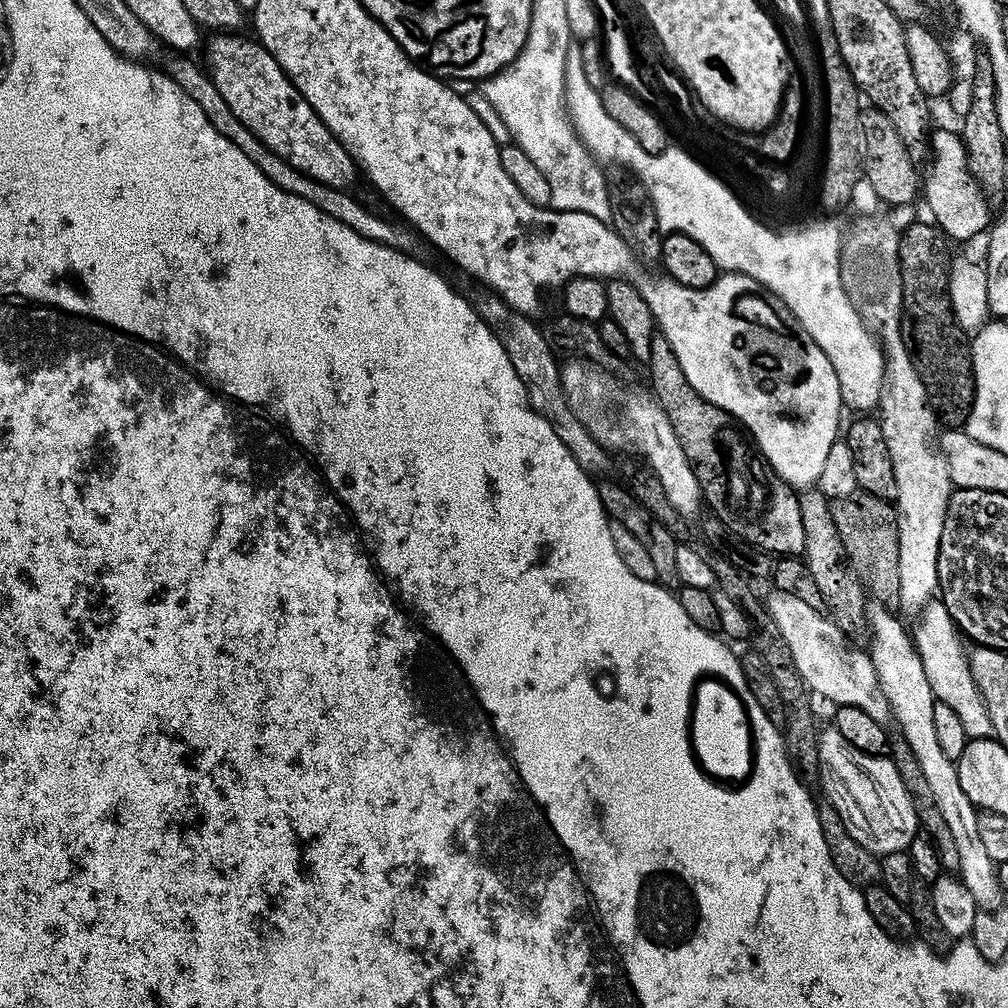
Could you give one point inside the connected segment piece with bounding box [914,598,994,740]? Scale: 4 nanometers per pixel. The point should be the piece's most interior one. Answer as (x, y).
(948, 665)

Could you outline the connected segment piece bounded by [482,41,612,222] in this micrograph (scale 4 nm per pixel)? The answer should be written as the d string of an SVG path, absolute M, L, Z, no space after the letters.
M526 42L520 57L509 68L483 81L484 100L496 111L496 116L508 127L513 136L515 147L526 150L530 159L537 164L538 170L546 174L552 191L552 207L557 212L577 212L590 214L594 218L608 222L612 218L610 194L608 193L609 177L604 176L605 169L601 161L588 151L580 133L572 124L572 115L568 112L568 87L566 86L566 62L570 46L574 42Z

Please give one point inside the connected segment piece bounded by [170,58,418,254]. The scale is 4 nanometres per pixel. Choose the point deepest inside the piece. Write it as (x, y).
(341, 206)

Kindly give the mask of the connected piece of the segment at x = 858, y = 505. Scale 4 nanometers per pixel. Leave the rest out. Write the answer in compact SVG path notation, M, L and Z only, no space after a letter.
M855 492L850 498L842 498L831 505L834 524L841 534L841 544L845 548L851 571L864 585L867 595L883 608L900 608L902 594L902 570L900 569L900 518L897 509L891 503L868 492Z

